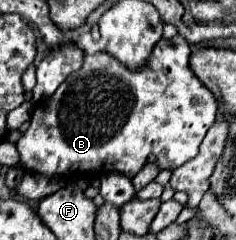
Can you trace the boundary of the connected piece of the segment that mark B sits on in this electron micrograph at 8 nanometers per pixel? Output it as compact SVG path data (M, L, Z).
M172 36L170 40L162 38L152 54L150 64L132 72L106 52L86 54L84 66L70 74L68 80L44 102L40 102L34 112L26 132L16 142L16 148L22 158L22 166L30 172L44 176L66 176L74 178L82 172L82 176L90 170L98 170L100 174L120 172L128 178L146 164L150 156L156 158L160 168L174 170L194 158L198 154L198 146L206 136L208 128L214 124L218 104L212 92L194 76L188 66L190 44L182 40L182 36Z

